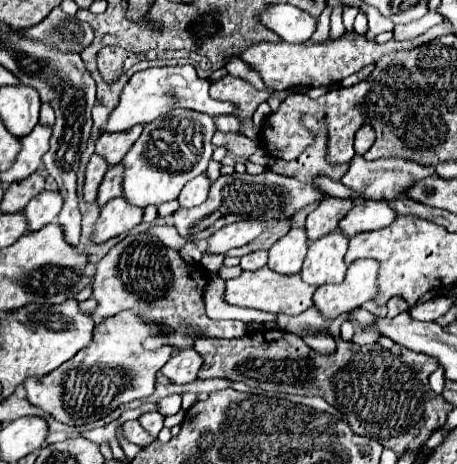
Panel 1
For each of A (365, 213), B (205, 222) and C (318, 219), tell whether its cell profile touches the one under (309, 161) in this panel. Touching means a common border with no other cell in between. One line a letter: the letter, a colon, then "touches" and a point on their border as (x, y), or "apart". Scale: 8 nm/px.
A: apart
B: touches (289, 176)
C: apart

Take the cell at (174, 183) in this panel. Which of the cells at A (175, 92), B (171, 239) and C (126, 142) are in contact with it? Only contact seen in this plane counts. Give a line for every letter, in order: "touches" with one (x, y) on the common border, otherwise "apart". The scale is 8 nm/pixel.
A: touches (176, 109)
B: apart
C: touches (133, 144)

